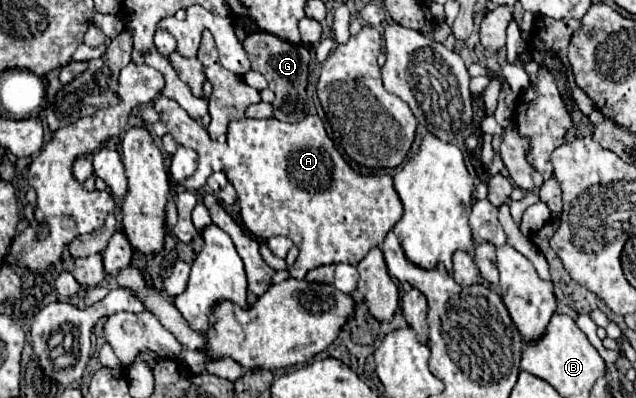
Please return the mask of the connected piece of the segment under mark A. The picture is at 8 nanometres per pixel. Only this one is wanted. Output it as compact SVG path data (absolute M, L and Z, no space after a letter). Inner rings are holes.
M157 97L153 101L155 111L159 111L161 121L167 123L169 133L175 137L179 145L191 147L199 153L201 167L195 171L193 177L185 179L183 183L173 183L173 187L185 189L199 189L205 185L207 177L221 169L229 183L237 191L237 205L241 209L243 225L251 231L251 235L259 239L269 239L273 235L285 235L299 247L299 257L289 268L290 277L303 279L311 269L329 263L349 263L357 265L371 247L379 247L385 235L393 229L393 225L403 215L403 203L393 187L391 177L385 171L379 173L359 173L355 171L345 157L339 153L331 137L325 133L323 121L317 115L307 115L299 123L283 123L275 117L271 119L237 119L229 123L227 143L220 144L213 141L205 127L193 121L177 101L169 97Z

